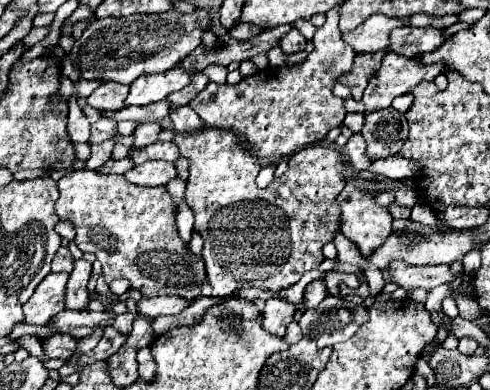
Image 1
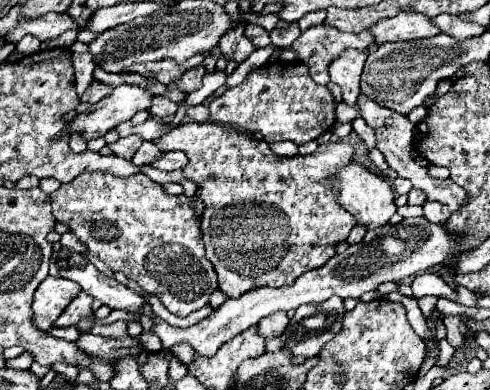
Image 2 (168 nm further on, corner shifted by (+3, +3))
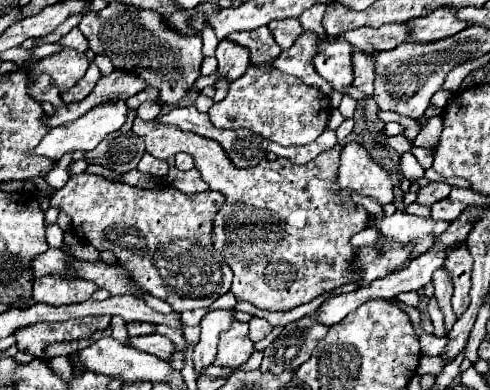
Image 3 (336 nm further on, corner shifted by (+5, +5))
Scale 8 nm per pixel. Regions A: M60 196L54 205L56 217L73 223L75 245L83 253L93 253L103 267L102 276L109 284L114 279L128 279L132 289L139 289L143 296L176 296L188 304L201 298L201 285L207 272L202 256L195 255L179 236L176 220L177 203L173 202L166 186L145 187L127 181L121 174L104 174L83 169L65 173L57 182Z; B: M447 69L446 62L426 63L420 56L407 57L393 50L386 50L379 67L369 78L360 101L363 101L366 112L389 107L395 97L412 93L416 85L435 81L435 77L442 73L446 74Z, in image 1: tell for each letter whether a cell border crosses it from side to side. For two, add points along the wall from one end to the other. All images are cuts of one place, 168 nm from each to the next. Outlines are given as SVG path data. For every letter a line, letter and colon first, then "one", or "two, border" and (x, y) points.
A: one
B: one

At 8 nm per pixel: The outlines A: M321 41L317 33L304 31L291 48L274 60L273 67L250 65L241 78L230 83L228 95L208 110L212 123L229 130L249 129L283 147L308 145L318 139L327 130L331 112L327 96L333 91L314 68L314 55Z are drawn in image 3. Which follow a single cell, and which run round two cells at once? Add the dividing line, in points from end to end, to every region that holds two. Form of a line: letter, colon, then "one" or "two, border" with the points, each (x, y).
A: two, border (272, 67), (277, 67), (286, 73), (295, 75), (305, 83), (319, 89), (326, 96)

